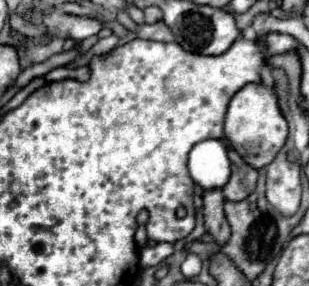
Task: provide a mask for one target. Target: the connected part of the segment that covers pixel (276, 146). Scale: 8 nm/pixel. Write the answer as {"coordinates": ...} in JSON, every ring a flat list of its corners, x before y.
{"coordinates":[[246,84,234,94,226,112,222,140,228,140,228,146,234,148,244,158,244,162,248,162,254,168,264,168,276,158,286,138,288,138,288,124,280,112,276,90,272,86]]}

